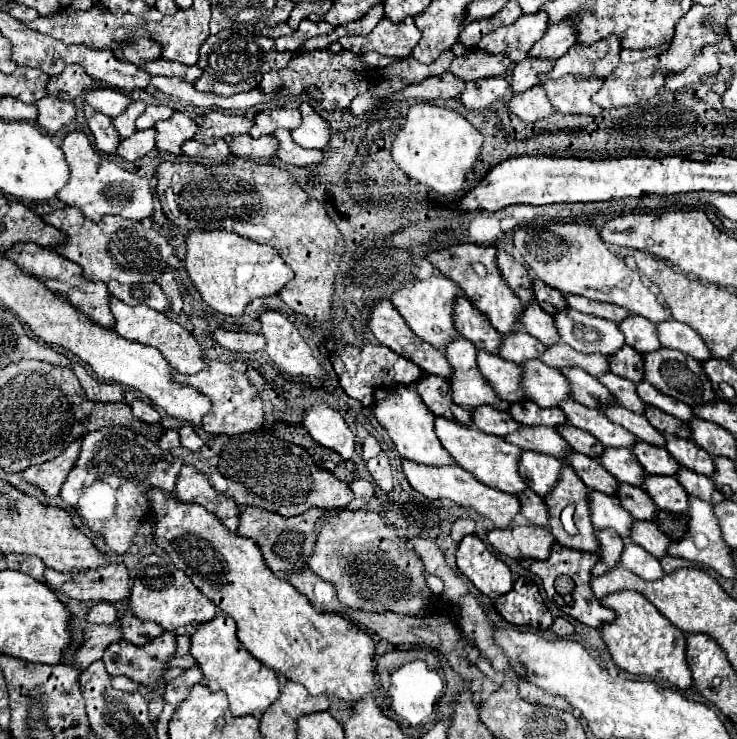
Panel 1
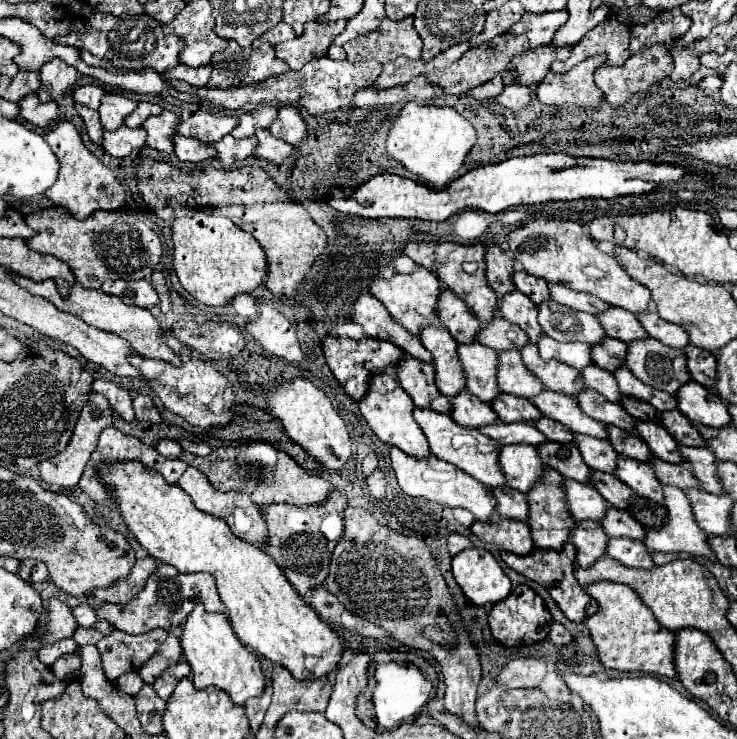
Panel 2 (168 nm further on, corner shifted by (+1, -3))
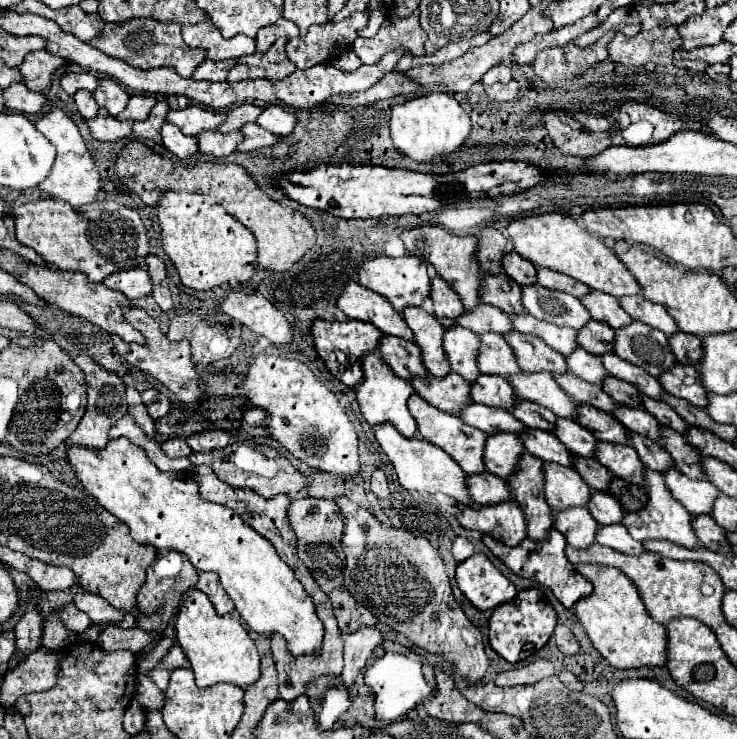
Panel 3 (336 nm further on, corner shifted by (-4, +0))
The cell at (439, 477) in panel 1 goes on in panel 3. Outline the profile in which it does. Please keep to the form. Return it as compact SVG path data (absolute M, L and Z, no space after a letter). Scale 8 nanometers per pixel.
M392 423L376 425L374 435L376 435L376 441L380 443L380 447L384 449L384 453L388 455L390 463L394 465L398 481L404 489L414 489L420 493L444 493L462 505L472 503L472 499L468 499L468 489L464 487L466 473L440 447L426 443L424 439L418 439L418 437L408 439L396 427L392 427Z

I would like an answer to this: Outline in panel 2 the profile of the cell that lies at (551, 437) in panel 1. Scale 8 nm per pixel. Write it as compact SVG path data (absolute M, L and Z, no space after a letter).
M495 422L495 426L483 426L483 428L479 428L479 432L487 434L489 438L493 438L499 446L509 446L509 444L541 446L541 444L547 442L545 434L541 434L529 422L515 422L515 424Z

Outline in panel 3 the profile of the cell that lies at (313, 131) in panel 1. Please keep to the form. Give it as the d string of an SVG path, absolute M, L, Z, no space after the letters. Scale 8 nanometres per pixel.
M270 105L256 119L256 125L264 127L264 129L280 135L280 137L284 137L296 127L296 117L290 111L286 111L284 107L280 107L280 105Z

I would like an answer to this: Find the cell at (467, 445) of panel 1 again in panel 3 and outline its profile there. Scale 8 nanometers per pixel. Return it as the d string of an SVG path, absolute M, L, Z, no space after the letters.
M416 393L410 395L408 399L408 409L410 413L414 415L416 423L418 423L418 433L422 435L422 439L442 447L460 467L464 473L482 473L484 471L484 461L482 461L482 451L484 451L484 439L486 439L486 433L482 433L480 429L476 427L470 427L466 423L462 423L460 417L456 415L450 415L446 411L440 411L438 407L430 405L428 401L418 401L416 403Z

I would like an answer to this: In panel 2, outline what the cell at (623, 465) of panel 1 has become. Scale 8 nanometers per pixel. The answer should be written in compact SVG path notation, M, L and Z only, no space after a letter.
M575 434L575 444L577 444L585 464L591 470L615 474L615 470L617 470L617 452L613 450L611 442L591 438L591 436L583 436L583 434L581 436Z

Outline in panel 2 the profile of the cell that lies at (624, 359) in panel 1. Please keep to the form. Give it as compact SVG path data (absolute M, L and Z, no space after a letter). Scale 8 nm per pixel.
M605 338L599 346L591 350L591 358L599 368L605 368L609 372L615 372L615 368L625 366L625 356L627 356L627 344L615 340L615 338Z

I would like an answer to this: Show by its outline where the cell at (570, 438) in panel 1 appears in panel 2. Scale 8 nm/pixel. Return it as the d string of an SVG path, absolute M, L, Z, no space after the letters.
M543 418L543 422L535 422L535 426L551 440L551 442L559 442L559 444L569 444L575 440L575 434L563 426L561 422L555 422L551 418Z

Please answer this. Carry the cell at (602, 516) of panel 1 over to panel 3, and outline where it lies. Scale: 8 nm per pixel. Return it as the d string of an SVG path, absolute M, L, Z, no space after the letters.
M544 461L544 497L554 511L564 511L568 507L584 507L588 503L590 487L572 471L572 467Z

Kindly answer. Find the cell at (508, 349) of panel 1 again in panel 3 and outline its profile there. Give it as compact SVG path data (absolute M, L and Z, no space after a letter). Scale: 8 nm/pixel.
M478 303L474 309L464 311L456 319L456 323L474 331L476 335L482 335L484 331L492 331L500 335L504 335L508 329L512 331L512 321L508 319L508 315L498 307L492 307L486 303Z

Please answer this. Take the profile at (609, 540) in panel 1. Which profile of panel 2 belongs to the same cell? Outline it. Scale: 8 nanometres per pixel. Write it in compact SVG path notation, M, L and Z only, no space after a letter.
M583 520L577 522L571 532L571 542L577 546L577 564L581 568L589 568L607 552L609 536L599 522Z

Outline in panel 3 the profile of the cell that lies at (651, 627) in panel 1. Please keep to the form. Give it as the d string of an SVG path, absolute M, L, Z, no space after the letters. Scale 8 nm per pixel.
M578 563L576 571L580 575L584 575L590 583L592 583L592 593L584 599L580 599L574 605L574 613L578 617L578 621L582 623L582 627L586 629L590 641L594 643L594 647L602 653L602 657L616 669L632 669L632 667L646 667L646 665L664 665L666 663L666 627L656 623L646 607L642 605L642 599L638 595L638 589L634 587L634 583L620 571L620 569L612 569L606 565L588 565L588 563Z

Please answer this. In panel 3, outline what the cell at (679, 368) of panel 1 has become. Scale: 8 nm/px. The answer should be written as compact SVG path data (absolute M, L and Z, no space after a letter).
M632 321L628 327L616 329L614 353L620 359L642 367L654 377L660 377L662 371L668 371L668 367L676 363L668 337L640 321Z

